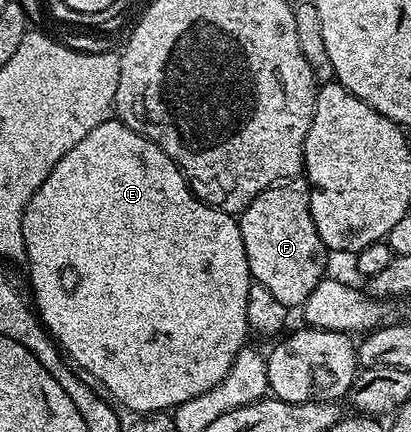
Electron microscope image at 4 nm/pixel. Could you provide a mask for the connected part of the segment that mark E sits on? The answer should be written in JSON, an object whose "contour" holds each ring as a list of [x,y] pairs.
{"contour":[[[111,117],[96,125],[96,129],[92,129],[92,133],[80,141],[80,145],[68,149],[68,153],[56,161],[56,169],[48,173],[40,189],[36,189],[28,201],[22,218],[22,232],[26,263],[30,267],[28,282],[42,326],[53,336],[58,347],[70,359],[74,358],[73,362],[91,380],[99,379],[118,398],[115,400],[128,409],[149,413],[169,412],[184,401],[192,401],[192,397],[200,397],[200,393],[208,393],[208,389],[224,381],[224,373],[232,369],[234,356],[247,346],[248,341],[242,338],[242,334],[251,334],[250,326],[244,319],[244,308],[248,305],[248,289],[252,280],[248,257],[244,253],[244,237],[240,237],[237,218],[226,211],[217,211],[196,198],[186,176],[174,164],[172,157],[168,157],[164,149],[140,133],[128,129],[117,118]]]}

